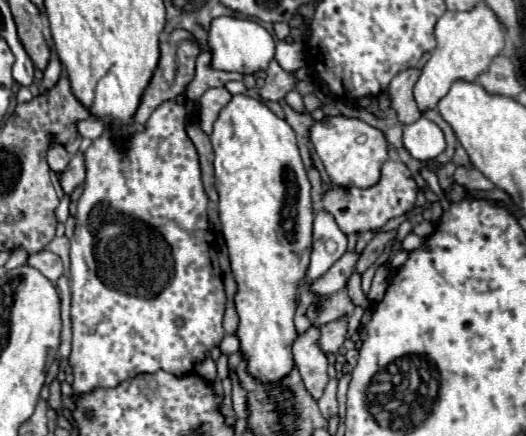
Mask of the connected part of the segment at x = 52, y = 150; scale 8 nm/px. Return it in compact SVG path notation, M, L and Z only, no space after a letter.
M56 138L50 140L50 146L48 146L48 152L46 152L46 158L48 158L50 168L52 168L54 172L58 172L58 174L60 174L60 172L68 166L68 162L70 162L70 154L66 152L66 148L64 148Z

